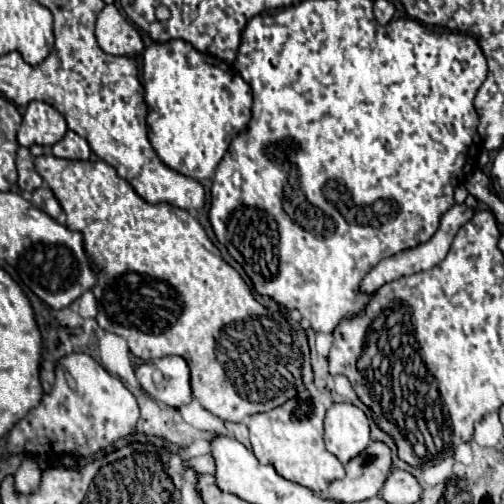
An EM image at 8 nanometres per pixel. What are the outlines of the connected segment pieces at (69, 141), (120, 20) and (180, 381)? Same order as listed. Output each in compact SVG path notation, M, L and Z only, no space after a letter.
M68 130L64 134L62 140L58 140L54 146L52 146L52 154L58 156L58 158L70 158L70 160L88 160L90 156L90 146L88 142L78 136L76 132Z
M114 4L104 6L96 20L98 46L114 56L138 56L144 50L140 32L118 12Z
M166 356L160 360L160 382L154 380L158 364L146 362L136 368L136 378L140 386L164 406L180 408L194 400L190 390L190 368L180 356Z

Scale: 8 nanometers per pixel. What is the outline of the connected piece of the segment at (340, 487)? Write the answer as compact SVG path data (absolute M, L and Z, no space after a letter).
M370 440L366 450L346 464L346 476L330 484L328 496L338 502L362 502L374 498L382 490L392 468L392 450L388 444Z

